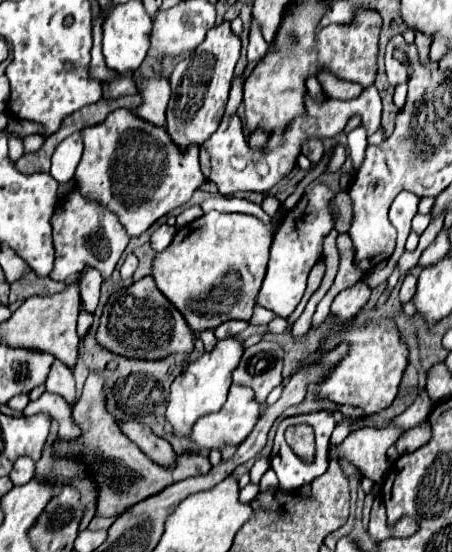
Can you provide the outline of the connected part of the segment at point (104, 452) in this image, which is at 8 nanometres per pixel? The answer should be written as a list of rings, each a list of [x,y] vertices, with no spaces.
[[[89,374],[83,394],[73,406],[73,422],[81,428],[81,436],[75,440],[61,440],[57,438],[53,444],[55,458],[73,458],[87,468],[89,478],[97,488],[97,516],[117,516],[123,510],[131,508],[133,504],[149,498],[153,492],[161,492],[161,488],[185,480],[189,476],[205,474],[211,470],[211,462],[201,454],[183,454],[179,456],[177,468],[167,470],[153,464],[137,444],[133,444],[117,426],[117,422],[105,410],[105,396],[103,396],[103,380],[97,374]]]

